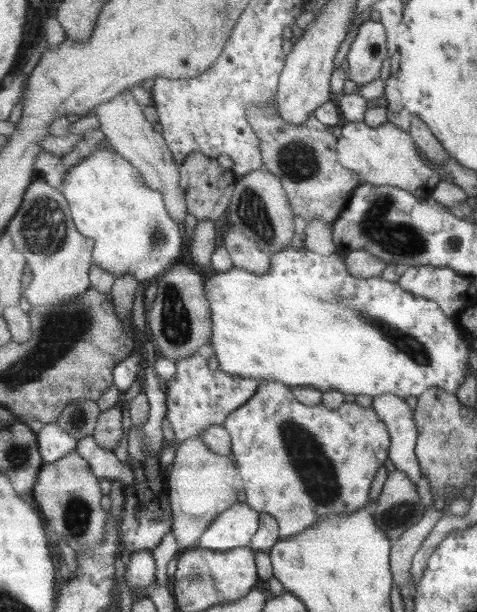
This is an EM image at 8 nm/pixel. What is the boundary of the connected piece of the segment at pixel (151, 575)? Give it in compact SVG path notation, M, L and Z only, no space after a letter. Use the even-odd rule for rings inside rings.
M140 550L128 556L126 560L127 585L131 588L144 588L155 583L155 570L157 563L152 551Z

